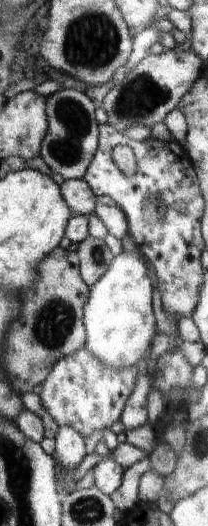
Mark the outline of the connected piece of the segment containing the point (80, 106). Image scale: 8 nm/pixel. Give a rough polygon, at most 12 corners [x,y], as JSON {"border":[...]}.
{"border":[[46,97],[40,157],[65,180],[85,176],[99,144],[95,103]]}

